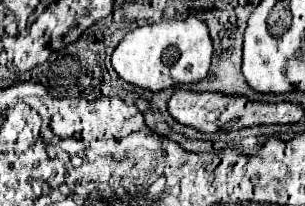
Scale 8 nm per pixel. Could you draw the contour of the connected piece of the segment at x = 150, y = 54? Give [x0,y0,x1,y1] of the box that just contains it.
[112,17,212,91]

